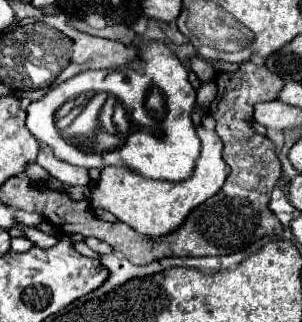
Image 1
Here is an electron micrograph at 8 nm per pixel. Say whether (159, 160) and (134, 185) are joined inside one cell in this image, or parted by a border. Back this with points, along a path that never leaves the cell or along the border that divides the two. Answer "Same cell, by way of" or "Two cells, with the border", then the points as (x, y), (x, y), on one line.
Two cells, with the border (101, 169), (113, 165), (127, 166), (139, 175), (144, 175), (148, 178), (179, 182), (190, 177), (199, 155)

